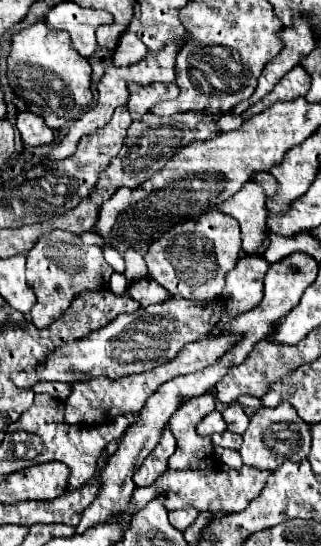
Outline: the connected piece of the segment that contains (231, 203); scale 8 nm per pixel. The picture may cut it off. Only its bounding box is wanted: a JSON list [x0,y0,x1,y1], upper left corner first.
[221,182,265,254]

